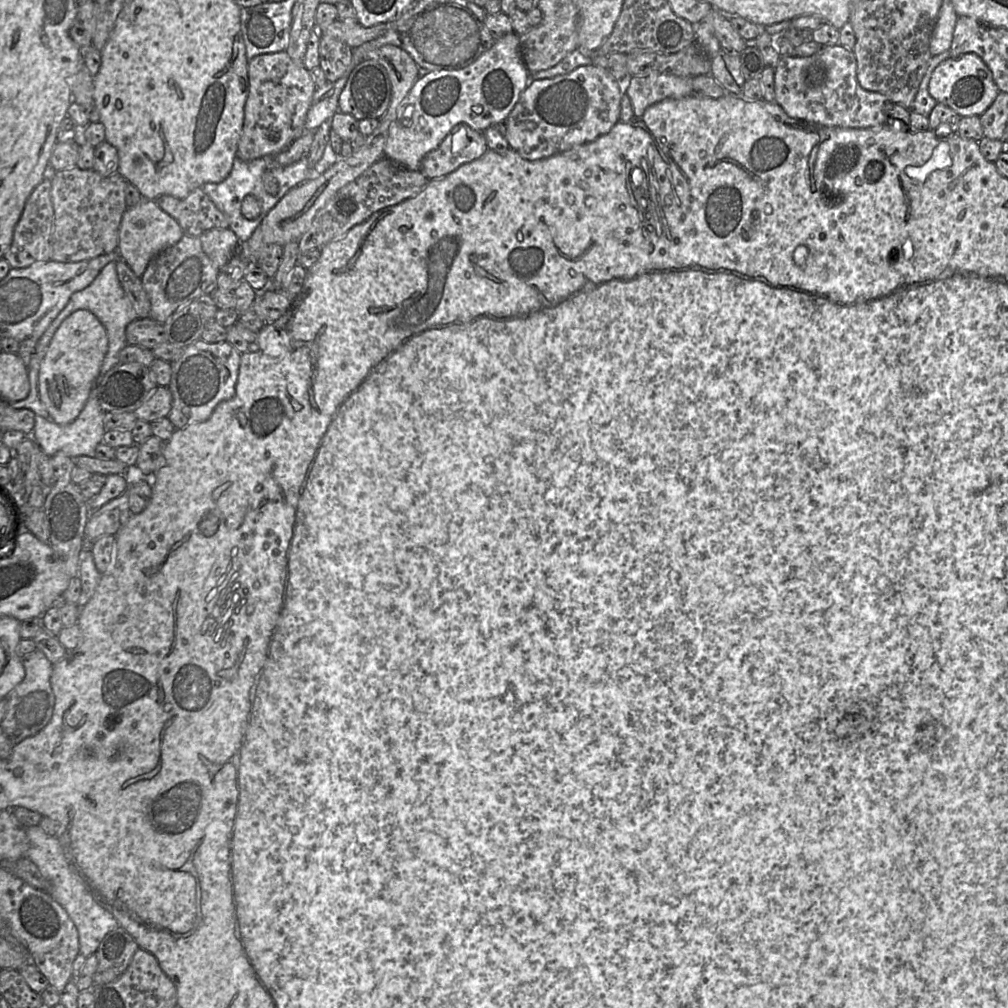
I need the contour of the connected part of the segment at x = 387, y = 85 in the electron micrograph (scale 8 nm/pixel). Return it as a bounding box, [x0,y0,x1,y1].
[339,58,392,120]

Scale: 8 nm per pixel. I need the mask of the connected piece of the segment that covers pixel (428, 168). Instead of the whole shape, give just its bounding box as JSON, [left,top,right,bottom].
[420,124,488,179]

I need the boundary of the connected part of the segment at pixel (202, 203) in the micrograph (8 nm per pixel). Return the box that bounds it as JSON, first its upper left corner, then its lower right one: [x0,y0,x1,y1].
[157,187,228,237]

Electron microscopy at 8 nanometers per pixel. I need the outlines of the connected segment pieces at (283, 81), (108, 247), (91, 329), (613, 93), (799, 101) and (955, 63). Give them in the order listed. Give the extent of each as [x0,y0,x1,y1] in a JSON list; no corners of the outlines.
[[237,50,317,161],[50,166,128,262],[38,309,107,424],[504,64,620,161],[775,44,894,130],[928,53,1000,117]]

